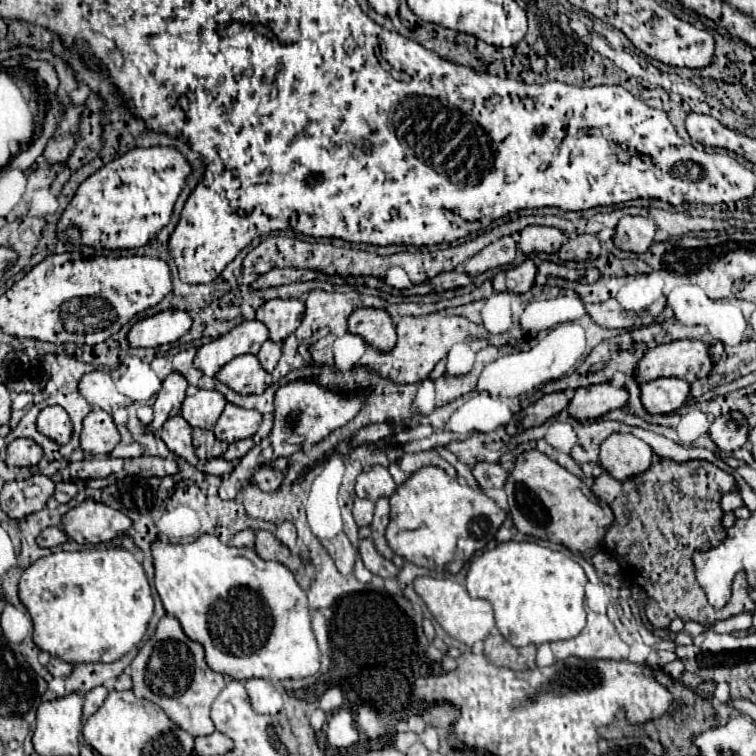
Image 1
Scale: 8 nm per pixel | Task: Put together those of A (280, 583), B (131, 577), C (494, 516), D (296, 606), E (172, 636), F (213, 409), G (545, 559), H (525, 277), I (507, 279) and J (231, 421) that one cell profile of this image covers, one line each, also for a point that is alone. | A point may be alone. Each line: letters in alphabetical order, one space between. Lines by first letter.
A D
B
C
E
F
G
H I
J

